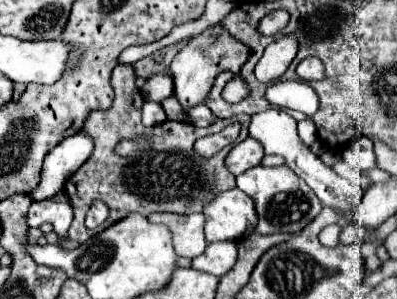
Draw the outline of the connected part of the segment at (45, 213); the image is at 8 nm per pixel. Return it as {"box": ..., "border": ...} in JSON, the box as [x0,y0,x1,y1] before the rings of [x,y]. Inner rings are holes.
{"box":[27,190,73,240],"border":[[[61,190],[57,196],[43,200],[43,202],[33,202],[29,212],[27,212],[27,224],[31,228],[39,228],[43,224],[51,224],[55,228],[55,234],[59,240],[67,238],[67,230],[73,222],[73,210],[67,200],[67,194]]]}

